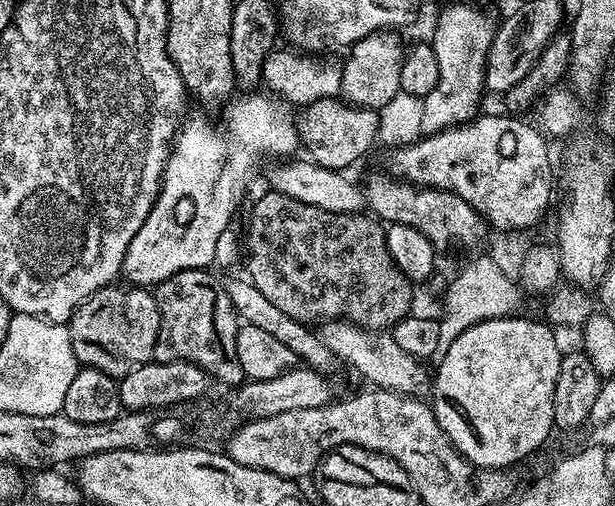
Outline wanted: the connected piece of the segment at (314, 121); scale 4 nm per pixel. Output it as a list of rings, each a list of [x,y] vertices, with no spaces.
[[[325,97],[303,105],[296,114],[298,141],[308,158],[326,169],[345,171],[361,154],[377,143],[378,110],[349,105],[337,97]]]

